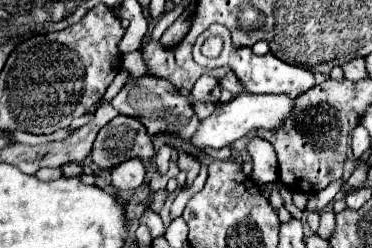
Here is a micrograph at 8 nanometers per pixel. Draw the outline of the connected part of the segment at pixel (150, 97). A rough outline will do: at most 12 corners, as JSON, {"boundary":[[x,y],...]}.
{"boundary":[[157,76],[131,78],[113,98],[147,132],[197,130],[185,96]]}

